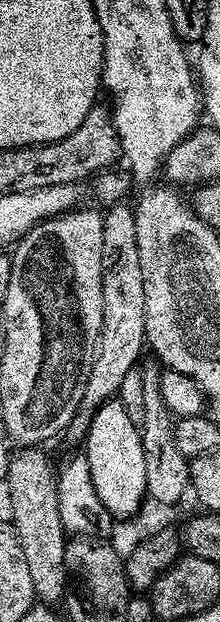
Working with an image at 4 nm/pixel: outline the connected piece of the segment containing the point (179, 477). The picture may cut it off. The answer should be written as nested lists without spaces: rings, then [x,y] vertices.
[[[149,359],[140,366],[143,379],[143,423],[141,430],[141,442],[143,443],[143,463],[147,471],[147,487],[145,488],[148,500],[158,501],[161,505],[177,505],[184,499],[185,493],[190,492],[189,462],[190,458],[179,451],[175,445],[173,427],[175,418],[171,410],[163,403],[163,395],[159,391],[159,379],[162,366],[156,360]]]

